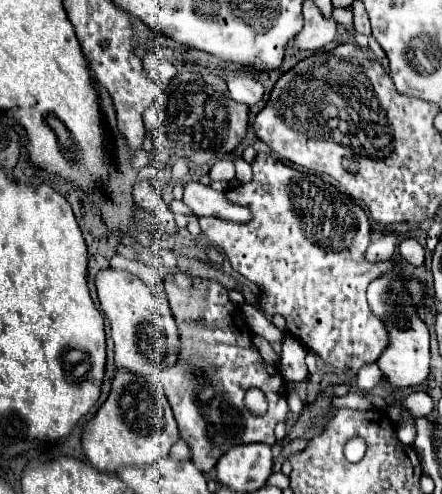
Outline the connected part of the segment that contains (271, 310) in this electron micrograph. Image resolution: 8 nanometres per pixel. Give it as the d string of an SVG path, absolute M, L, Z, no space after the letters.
M258 154L258 158L252 164L252 170L254 170L252 182L234 186L226 194L234 204L250 208L254 218L246 224L234 224L218 218L200 218L206 242L218 248L218 252L222 252L230 260L236 272L240 272L244 278L248 278L260 288L258 296L260 310L272 316L274 314L284 316L290 336L298 338L306 348L310 348L332 368L342 372L350 370L356 376L364 364L376 362L384 348L388 346L386 326L384 322L380 322L376 314L372 314L366 300L366 288L370 282L378 278L378 274L386 274L386 270L394 270L394 266L398 266L398 274L406 278L406 290L414 298L414 306L418 308L424 304L426 296L422 280L412 272L400 268L400 264L394 260L376 264L366 262L364 252L370 244L370 220L366 212L354 202L354 198L340 192L334 184L324 182L314 174L298 172L282 164L280 160L272 158L270 154Z

